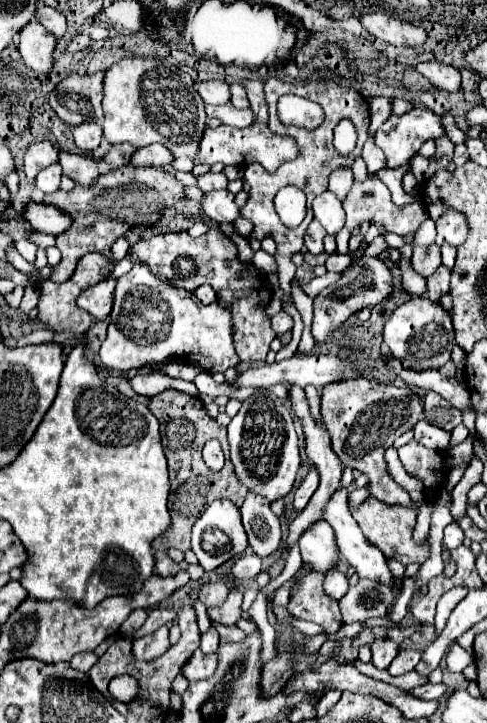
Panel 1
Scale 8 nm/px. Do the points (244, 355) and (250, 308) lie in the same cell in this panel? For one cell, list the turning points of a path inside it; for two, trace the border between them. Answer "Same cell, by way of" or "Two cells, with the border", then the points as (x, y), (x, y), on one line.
Same cell, by way of (257, 340)

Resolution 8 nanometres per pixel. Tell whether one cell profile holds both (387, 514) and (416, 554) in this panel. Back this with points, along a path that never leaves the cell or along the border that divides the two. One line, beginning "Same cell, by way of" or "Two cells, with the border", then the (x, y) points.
Same cell, by way of (394, 538)

